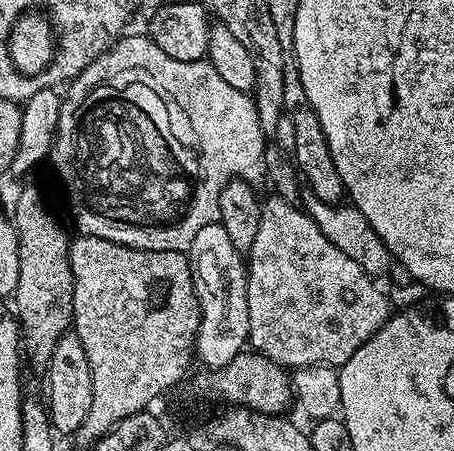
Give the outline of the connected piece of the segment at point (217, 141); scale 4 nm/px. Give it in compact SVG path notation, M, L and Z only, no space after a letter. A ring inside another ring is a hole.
M131 37L124 45L118 44L112 44L106 52L84 67L77 78L78 88L80 92L85 92L94 83L114 81L116 73L140 69L140 72L146 72L158 80L163 88L171 90L179 98L179 102L187 106L205 147L203 153L209 165L203 167L209 177L215 177L215 181L203 181L197 199L191 203L191 206L195 205L195 213L211 213L211 201L215 201L215 193L221 195L221 187L225 187L234 177L254 182L254 177L259 173L265 138L261 131L261 119L257 119L257 107L252 94L237 91L237 87L229 87L229 83L225 83L225 79L217 75L210 61L173 59L165 55L165 51L161 51L161 47L153 39L147 38L146 41L143 37Z

